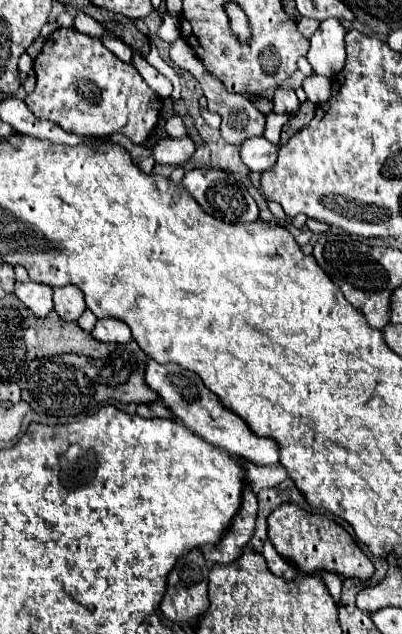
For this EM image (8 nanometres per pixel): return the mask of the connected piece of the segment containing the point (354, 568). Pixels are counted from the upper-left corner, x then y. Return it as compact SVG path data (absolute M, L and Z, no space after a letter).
M283 504L269 514L267 524L269 524L269 540L273 542L275 550L301 574L317 574L321 570L327 570L341 578L359 578L365 582L375 572L373 562L357 546L351 534L335 520L329 520L327 516L309 514L295 504Z

